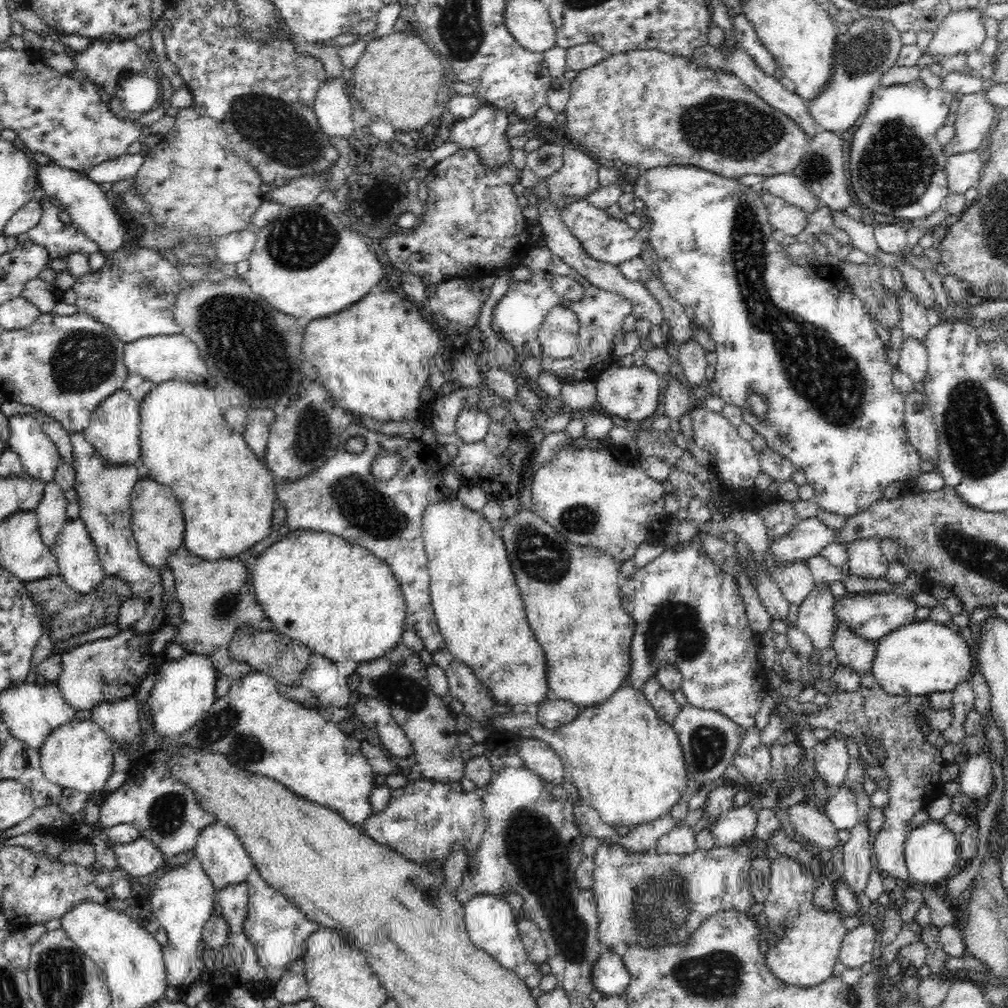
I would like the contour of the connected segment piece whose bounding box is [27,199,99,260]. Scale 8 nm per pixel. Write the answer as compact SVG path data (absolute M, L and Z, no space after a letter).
M52 199L40 202L42 216L34 228L28 230L28 239L48 249L51 260L63 258L74 253L90 255L99 252L98 245L82 231L60 220L58 211L62 208Z

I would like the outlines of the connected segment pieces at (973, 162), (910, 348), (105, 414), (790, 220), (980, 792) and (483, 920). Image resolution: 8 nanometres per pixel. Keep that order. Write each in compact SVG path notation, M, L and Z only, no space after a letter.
M975 150L966 154L947 154L948 196L963 194L979 182L985 153Z
M904 338L904 345L900 351L898 369L907 374L914 384L921 388L927 376L928 358L925 343L914 339Z
M123 388L105 398L90 416L88 426L83 429L86 439L98 452L102 461L116 466L135 464L140 458L140 403Z
M757 188L763 203L769 212L769 223L775 230L782 230L788 236L798 236L806 226L808 213L792 206L780 197L775 197L774 194L768 193L766 189L761 191Z
M978 753L960 765L959 778L960 792L972 800L983 796L990 796L995 787L992 761L986 753Z
M476 895L463 905L463 909L467 934L474 946L486 951L504 969L517 973L530 990L538 986L543 975L538 965L528 959L518 931L519 917L503 895Z

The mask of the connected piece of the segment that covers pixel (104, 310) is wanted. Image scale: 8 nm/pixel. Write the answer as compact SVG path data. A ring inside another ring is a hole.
M128 242L115 250L98 271L90 270L77 278L72 288L77 296L78 312L88 314L107 329L112 330L125 344L140 338L182 334L182 328L174 322L174 302L177 294L188 283L160 253ZM144 282L151 284L149 287Z

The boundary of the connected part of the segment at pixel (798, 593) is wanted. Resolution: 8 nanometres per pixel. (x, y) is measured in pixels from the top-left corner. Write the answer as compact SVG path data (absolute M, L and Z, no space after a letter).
M804 561L788 563L781 575L782 580L778 586L786 600L792 604L799 605L816 586L812 573Z

